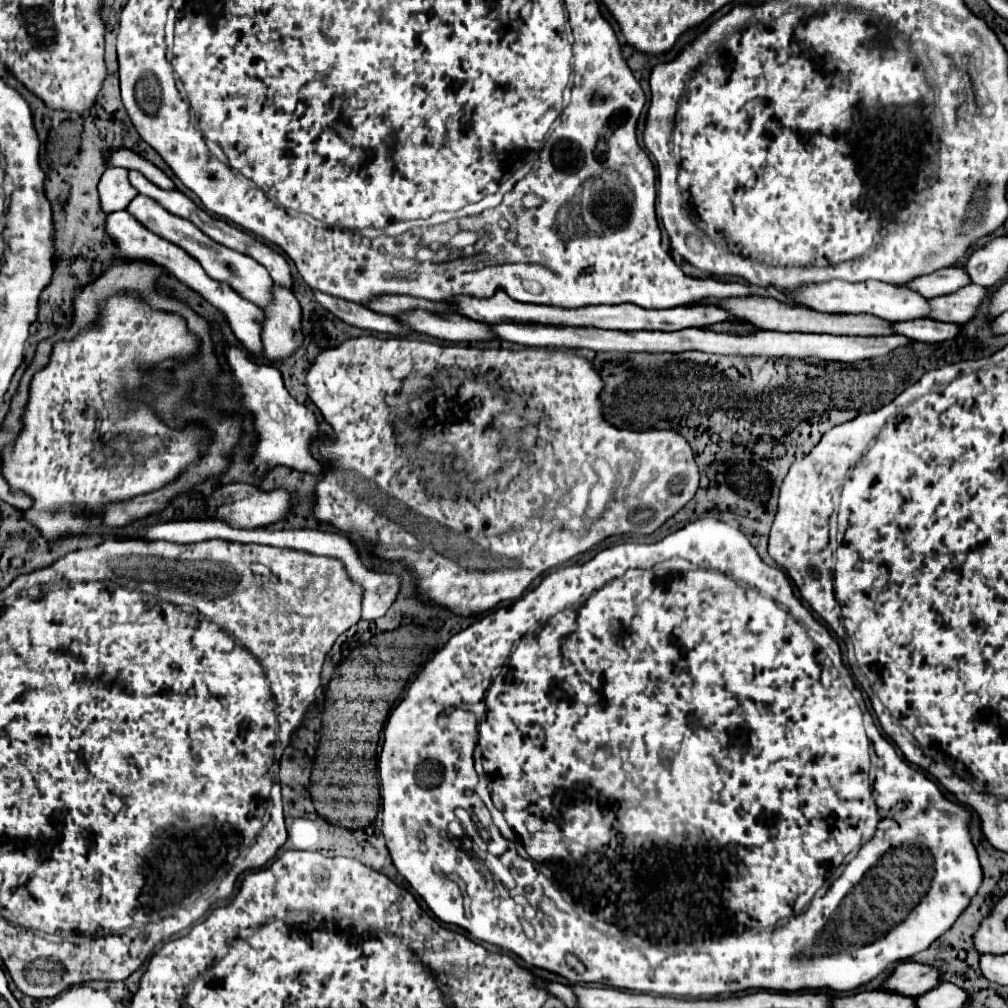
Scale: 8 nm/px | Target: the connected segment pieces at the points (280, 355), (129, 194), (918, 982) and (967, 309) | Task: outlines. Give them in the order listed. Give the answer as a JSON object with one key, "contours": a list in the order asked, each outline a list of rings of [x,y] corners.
{"contours":[[[[275,286],[273,294],[273,304],[263,310],[263,348],[265,358],[277,362],[297,352],[305,336],[301,330],[301,306],[293,292]]],[[[107,168],[99,180],[99,200],[103,212],[125,210],[127,202],[137,196],[137,190],[127,180],[127,170]]],[[[901,962],[893,974],[883,982],[883,990],[895,990],[903,992],[907,996],[921,996],[927,990],[933,990],[937,984],[941,984],[941,970],[937,966],[921,964],[921,962]]],[[[969,284],[963,290],[957,290],[955,294],[933,298],[933,300],[929,300],[931,302],[929,318],[941,320],[941,322],[965,324],[977,314],[977,310],[979,310],[981,302],[985,300],[985,296],[987,296],[985,286]]]]}

